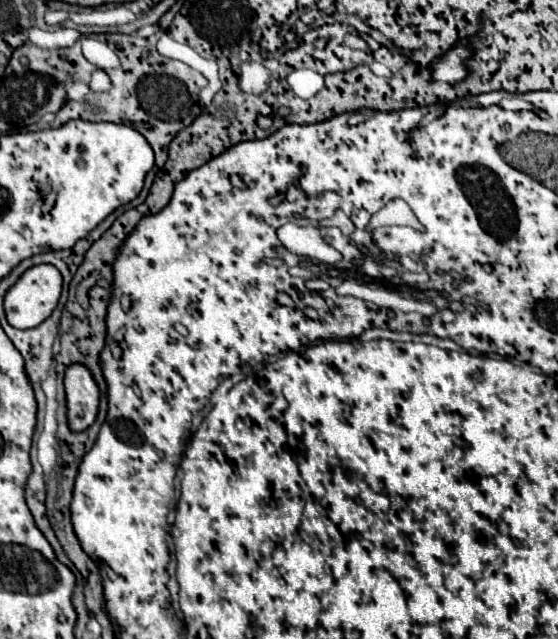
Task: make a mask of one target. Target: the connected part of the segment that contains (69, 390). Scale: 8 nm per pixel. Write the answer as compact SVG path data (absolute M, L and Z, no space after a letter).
M68 368L64 376L68 428L72 432L86 430L98 412L98 386L88 368Z

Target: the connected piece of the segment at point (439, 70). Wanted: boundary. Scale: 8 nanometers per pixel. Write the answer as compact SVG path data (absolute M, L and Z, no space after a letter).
M460 40L446 56L442 56L442 60L438 60L432 66L434 80L442 80L442 82L448 82L448 84L456 84L458 80L462 80L466 76L464 62L470 54L472 54L472 50L468 48L468 42Z

